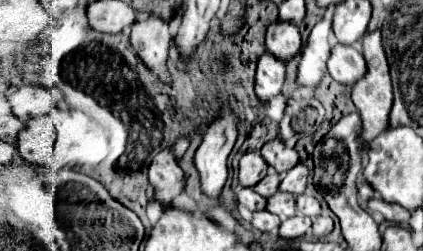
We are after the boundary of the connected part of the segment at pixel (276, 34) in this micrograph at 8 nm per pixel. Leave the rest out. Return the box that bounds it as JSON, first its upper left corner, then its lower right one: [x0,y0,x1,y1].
[262,20,300,58]

